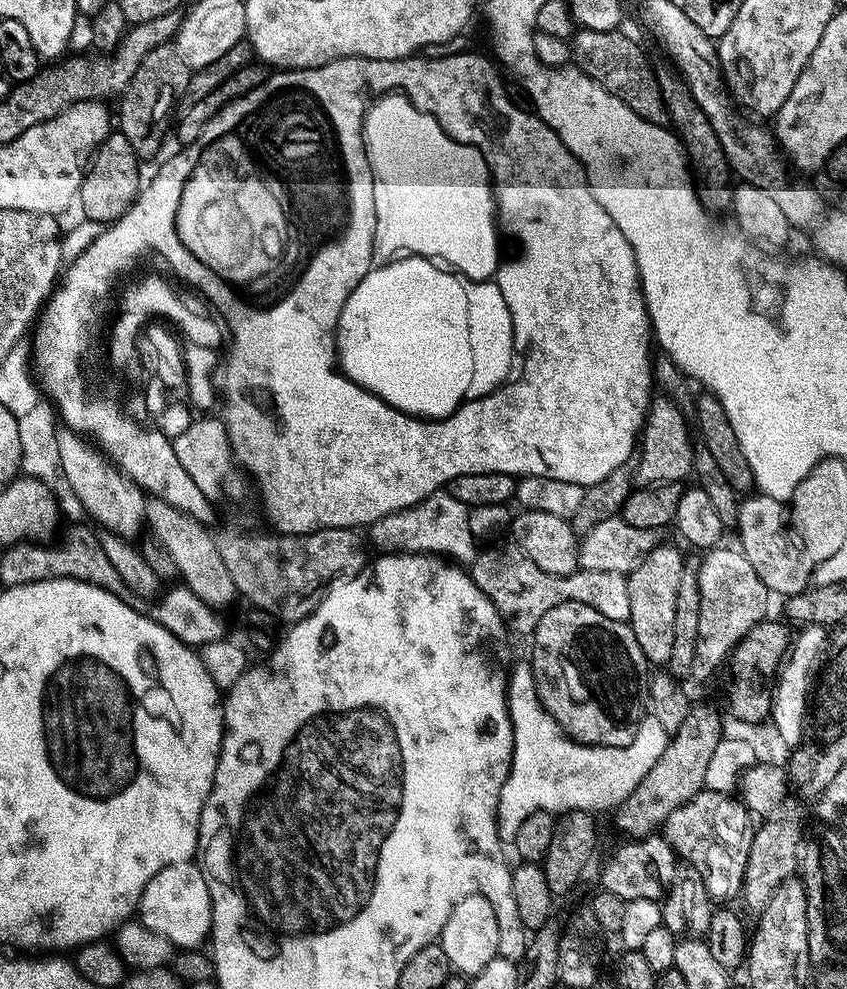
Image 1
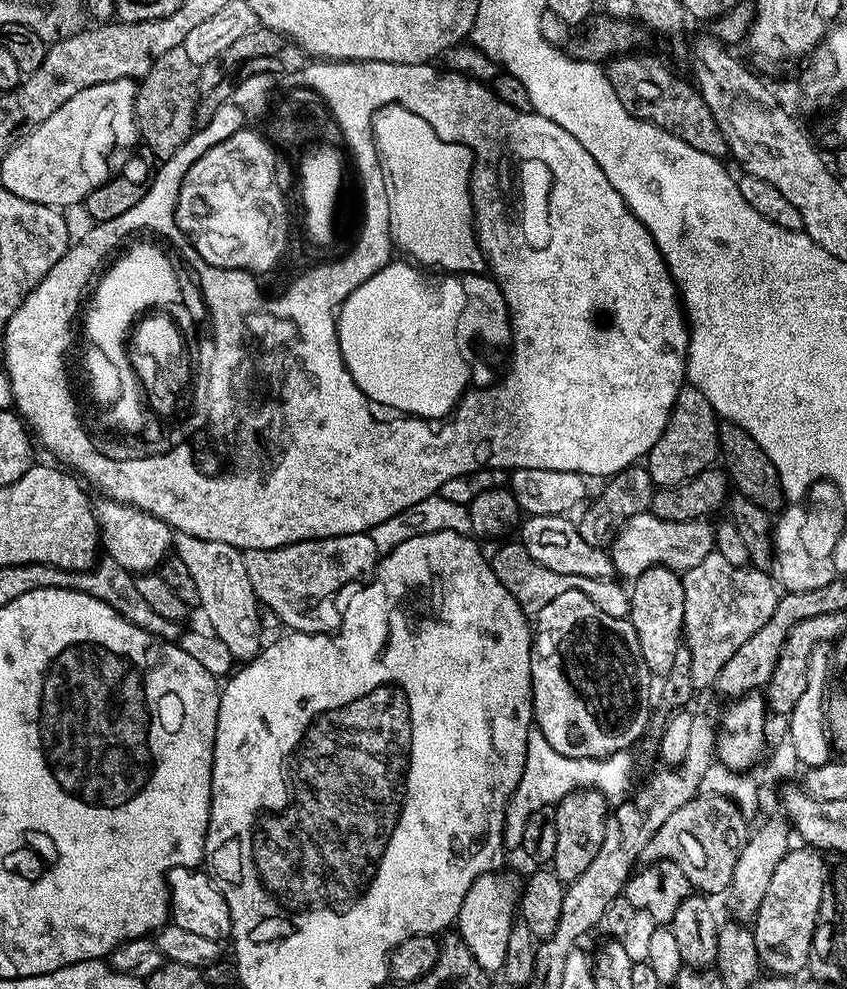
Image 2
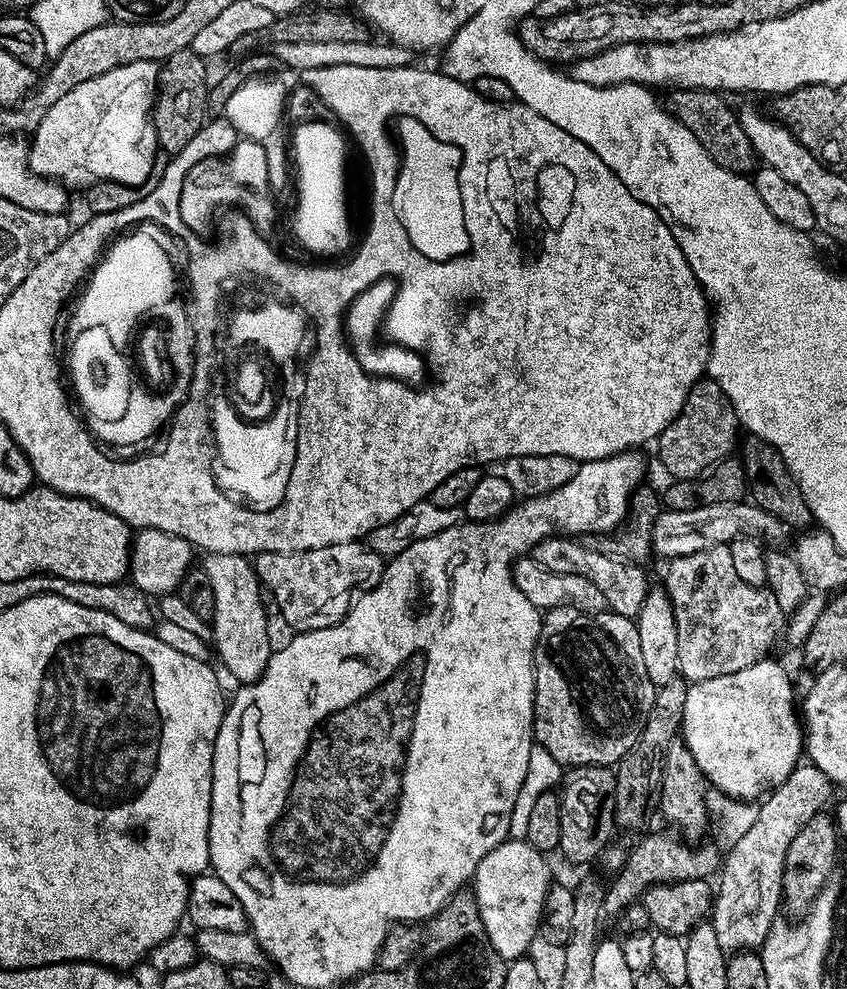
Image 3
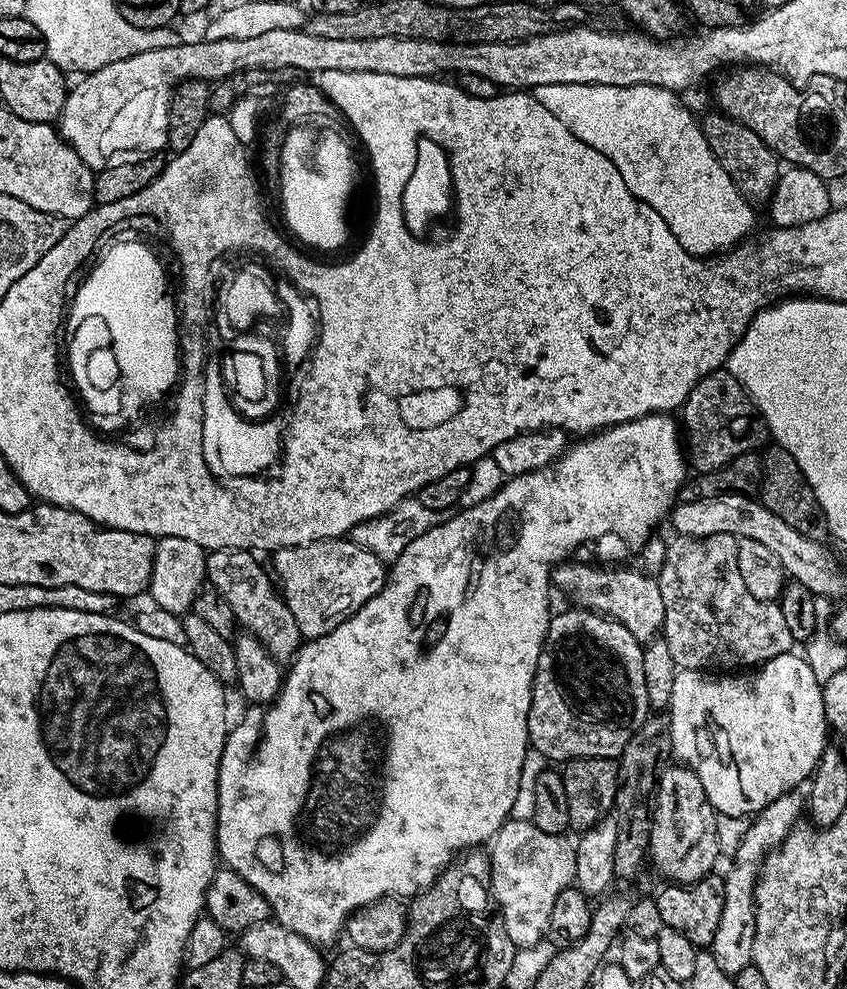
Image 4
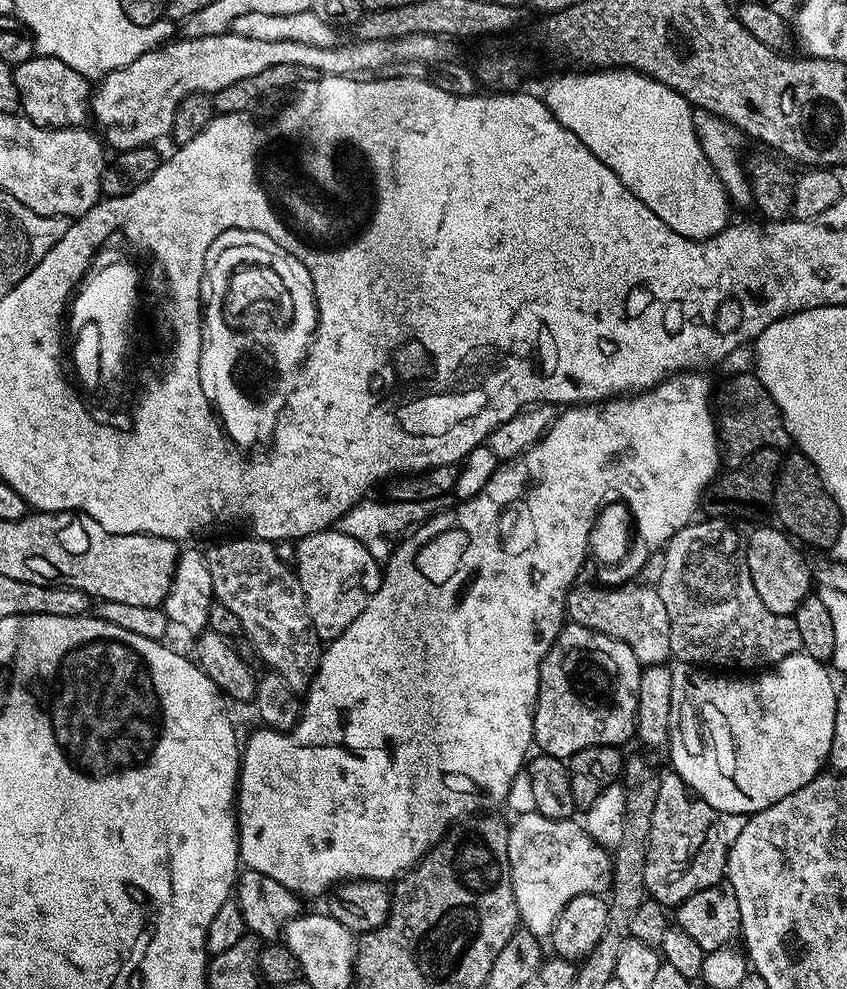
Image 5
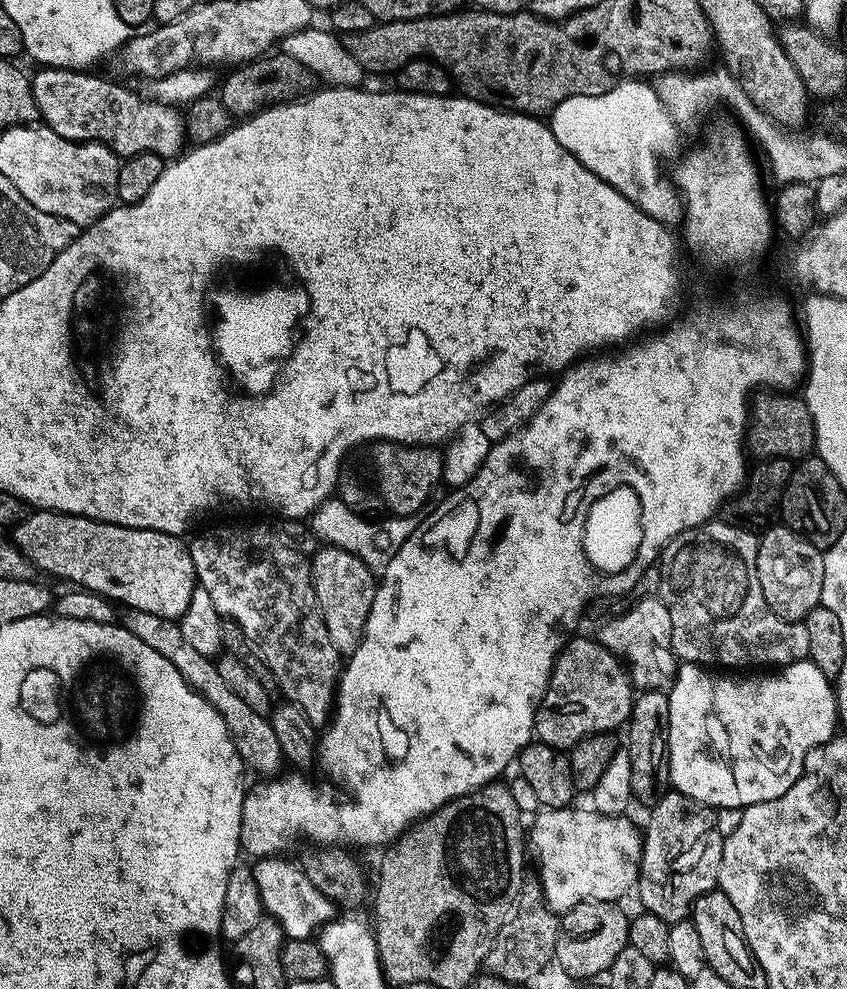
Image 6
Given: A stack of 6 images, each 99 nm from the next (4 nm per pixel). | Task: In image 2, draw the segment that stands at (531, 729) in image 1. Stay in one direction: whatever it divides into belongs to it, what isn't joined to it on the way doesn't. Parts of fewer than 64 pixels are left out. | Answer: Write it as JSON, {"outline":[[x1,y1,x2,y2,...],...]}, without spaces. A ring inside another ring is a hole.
{"outline":[[539,730,529,732,522,778,518,782,514,794,508,799,508,807,504,810,503,847,519,849,523,842,523,831,527,819,535,811,551,809,574,791,592,789,600,791,607,798,614,798,614,796,622,795,628,787,631,789,633,787,632,755,631,751,627,751,616,752,601,760,566,758,566,754,558,754,558,750,554,750,554,746,550,746,550,742,546,742,546,738,542,738]]}

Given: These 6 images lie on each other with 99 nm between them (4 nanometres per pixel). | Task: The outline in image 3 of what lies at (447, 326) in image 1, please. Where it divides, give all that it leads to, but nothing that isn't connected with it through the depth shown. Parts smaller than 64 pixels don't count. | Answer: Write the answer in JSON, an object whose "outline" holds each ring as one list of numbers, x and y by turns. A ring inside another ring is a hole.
{"outline":[[390,278,380,279,368,287,348,307,345,331,356,360,368,373,385,379,402,380,407,384,418,384,423,381,426,374,423,357,419,353,393,344,376,346,376,334,379,335,386,311,395,296,395,281]]}

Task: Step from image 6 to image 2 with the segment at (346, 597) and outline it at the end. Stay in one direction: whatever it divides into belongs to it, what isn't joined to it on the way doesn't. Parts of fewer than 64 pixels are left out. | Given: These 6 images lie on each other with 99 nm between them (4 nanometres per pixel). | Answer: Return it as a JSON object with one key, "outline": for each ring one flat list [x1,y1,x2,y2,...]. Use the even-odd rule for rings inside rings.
{"outline":[[366,532,331,536,321,540,299,540,278,549,248,550,243,555,246,571,259,603,265,609,268,607,285,624,285,629,309,634,328,634,339,629,342,608,339,603,336,605,336,599,339,598,340,591,347,584,355,585,371,577,378,563,378,553,374,542]]}

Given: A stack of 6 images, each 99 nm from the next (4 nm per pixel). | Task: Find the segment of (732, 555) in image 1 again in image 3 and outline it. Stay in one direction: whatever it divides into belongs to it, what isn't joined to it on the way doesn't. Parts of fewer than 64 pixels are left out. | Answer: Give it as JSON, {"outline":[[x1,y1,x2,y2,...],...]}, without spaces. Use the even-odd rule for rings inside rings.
{"outline":[[719,544,698,554,674,556,667,564,668,573,664,576,662,587,672,603,678,632,678,672,685,681,695,682,734,674,738,670,746,670,746,666,757,664,771,653,768,651,772,643,779,636,781,639,786,613,780,609,774,594,767,587,746,586,746,582,738,578,727,544]]}

